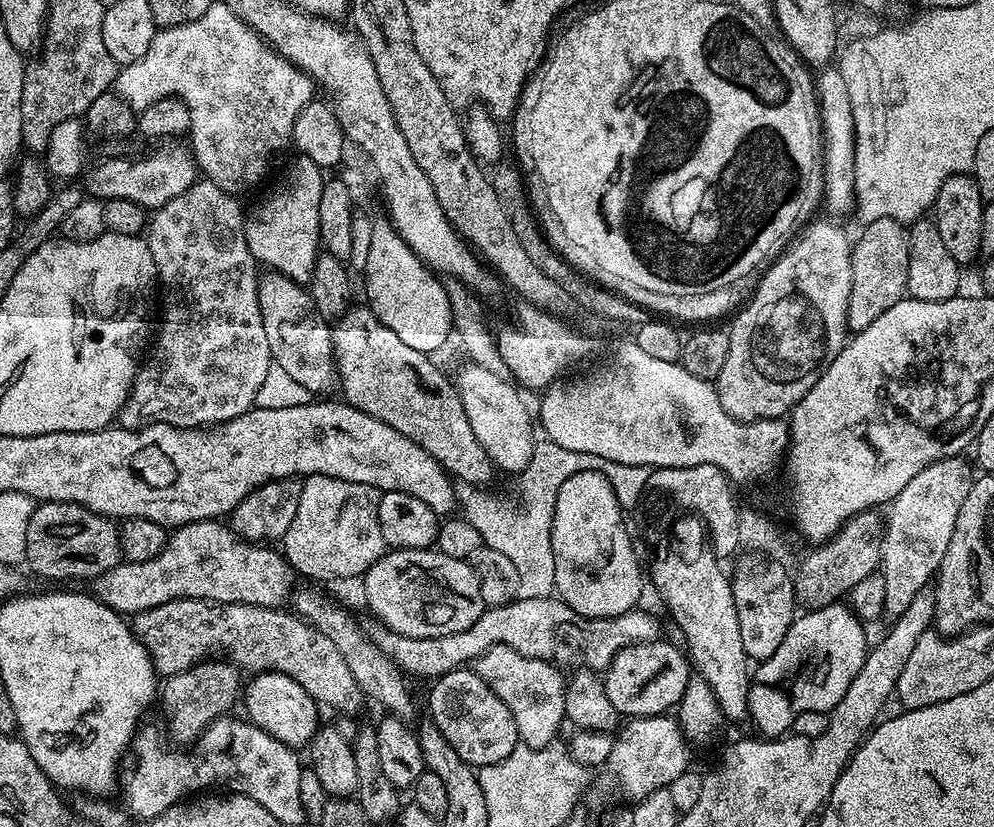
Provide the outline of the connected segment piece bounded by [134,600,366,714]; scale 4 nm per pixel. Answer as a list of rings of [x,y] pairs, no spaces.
[[[175,600],[135,613],[134,631],[152,657],[152,667],[161,677],[167,678],[193,668],[200,661],[220,653],[245,673],[277,672],[286,674],[286,678],[294,678],[294,682],[298,682],[298,686],[302,686],[302,690],[306,690],[306,694],[310,694],[317,705],[324,707],[325,704],[326,707],[333,708],[333,713],[358,713],[359,708],[366,703],[366,697],[354,680],[354,674],[350,674],[350,666],[346,666],[346,662],[338,654],[338,646],[334,646],[334,642],[330,642],[330,638],[326,638],[326,634],[319,632],[313,624],[289,612],[249,604],[214,604],[211,600]]]

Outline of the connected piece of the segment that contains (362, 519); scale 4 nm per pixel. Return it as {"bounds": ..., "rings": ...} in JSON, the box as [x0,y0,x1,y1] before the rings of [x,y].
{"bounds":[282,474,388,582],"rings":[[[314,474],[305,477],[301,483],[298,509],[282,538],[282,554],[293,571],[318,582],[334,582],[364,575],[370,564],[379,560],[388,548],[378,520],[378,506],[382,496],[383,493],[376,487],[366,486],[365,483],[346,482],[328,475]]]}

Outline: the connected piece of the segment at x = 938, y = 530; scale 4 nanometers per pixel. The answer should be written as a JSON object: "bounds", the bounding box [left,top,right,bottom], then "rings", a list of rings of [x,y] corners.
{"bounds":[880,456,974,619],"rings":[[[951,456],[929,464],[891,501],[890,516],[886,518],[882,536],[880,567],[886,582],[884,614],[887,619],[899,617],[908,602],[923,591],[925,583],[930,582],[939,569],[953,537],[958,512],[974,479],[973,465],[964,459],[962,456]]]}

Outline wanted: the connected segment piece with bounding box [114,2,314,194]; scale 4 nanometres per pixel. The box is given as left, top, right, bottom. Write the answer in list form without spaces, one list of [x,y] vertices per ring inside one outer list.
[[[214,2],[201,17],[161,27],[142,58],[117,71],[114,91],[135,110],[171,96],[186,102],[192,123],[190,148],[199,171],[222,190],[241,194],[258,187],[272,159],[292,144],[292,131],[298,116],[314,98],[312,87],[312,77],[258,38],[253,28],[228,3]]]

